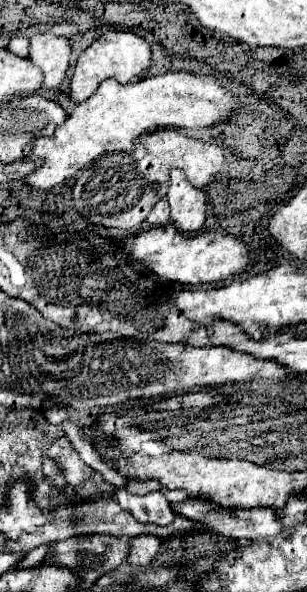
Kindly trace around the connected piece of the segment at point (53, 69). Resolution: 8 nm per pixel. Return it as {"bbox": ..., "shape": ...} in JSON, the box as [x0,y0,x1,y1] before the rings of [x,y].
{"bbox":[27,35,71,89],"shape":[[[35,35],[29,39],[27,59],[43,71],[43,89],[55,89],[67,71],[71,43],[55,35]]]}

